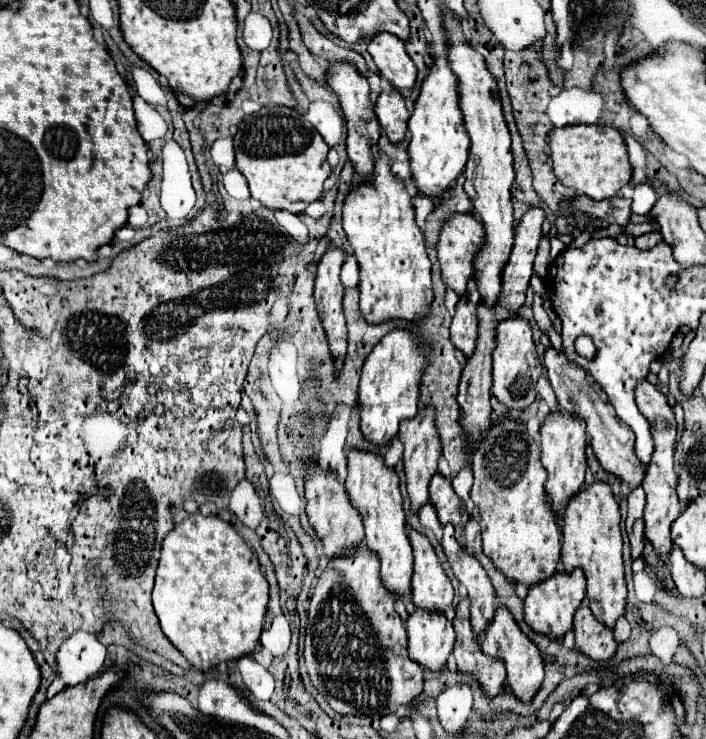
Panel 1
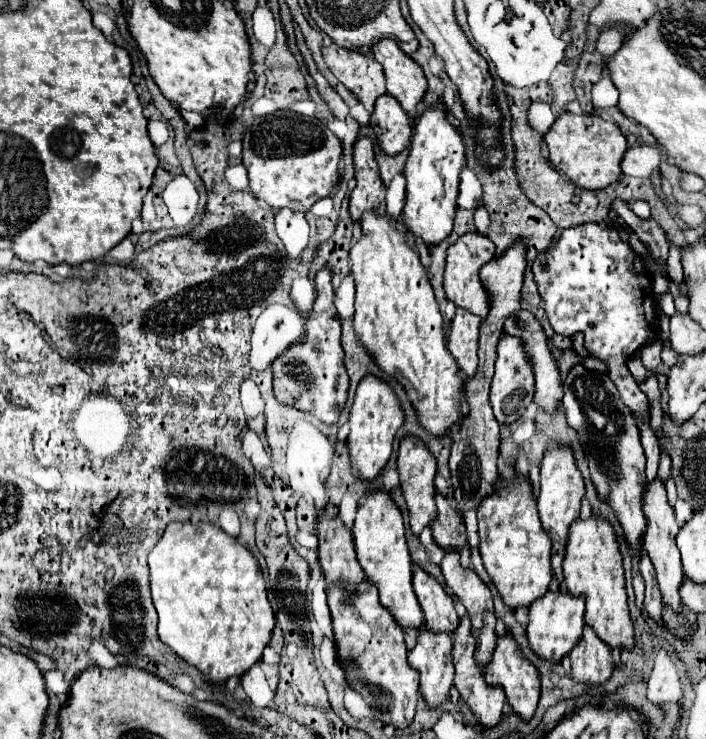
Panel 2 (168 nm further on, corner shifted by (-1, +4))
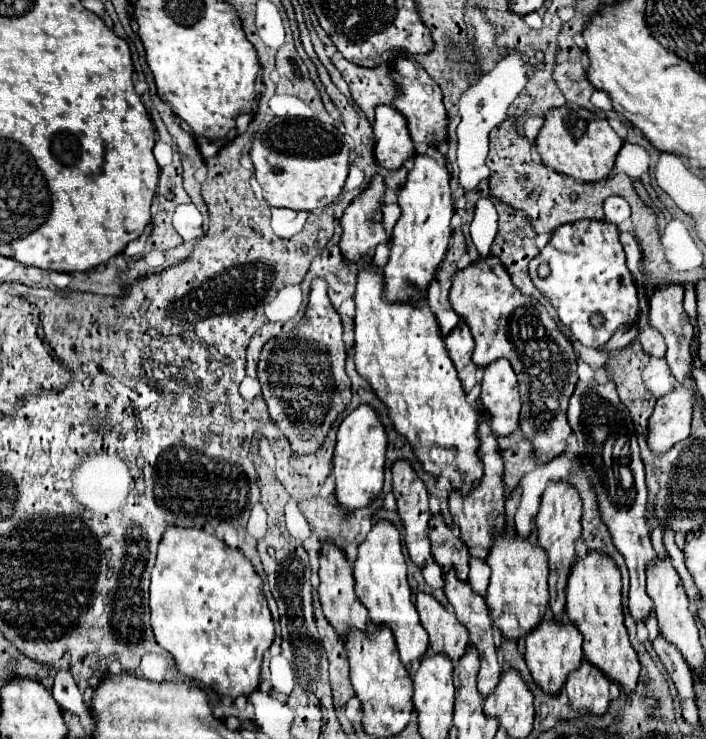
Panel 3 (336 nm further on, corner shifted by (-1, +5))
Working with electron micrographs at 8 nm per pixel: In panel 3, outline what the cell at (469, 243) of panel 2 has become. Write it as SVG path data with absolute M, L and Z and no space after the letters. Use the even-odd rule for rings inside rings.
M492 255L456 271L452 277L450 303L474 335L476 347L472 361L478 367L488 367L500 357L512 363L522 399L520 429L532 443L532 455L540 463L558 457L566 449L566 439L572 433L566 409L578 381L578 357L572 351L570 339L562 333L562 329L558 329L554 317L550 317L536 299L520 293L508 271Z

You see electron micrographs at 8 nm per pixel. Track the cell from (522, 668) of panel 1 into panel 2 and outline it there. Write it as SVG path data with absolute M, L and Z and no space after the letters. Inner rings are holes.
M506 632L504 636L498 636L496 648L492 652L492 658L484 666L484 678L490 680L490 684L498 684L498 686L504 688L506 698L508 698L512 710L518 716L522 716L522 720L530 720L532 718L532 714L536 712L536 706L538 706L538 698L540 698L540 672L522 654L518 642L514 640L514 636L510 632Z

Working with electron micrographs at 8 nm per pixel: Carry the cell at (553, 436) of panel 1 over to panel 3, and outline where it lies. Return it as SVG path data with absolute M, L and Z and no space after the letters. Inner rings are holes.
M548 483L542 503L536 515L536 535L538 535L538 545L546 551L548 555L548 585L550 585L550 611L554 615L554 621L564 619L564 605L566 605L566 581L572 571L572 565L576 563L576 539L582 533L580 527L580 517L582 517L582 499L578 491L568 485L568 483Z

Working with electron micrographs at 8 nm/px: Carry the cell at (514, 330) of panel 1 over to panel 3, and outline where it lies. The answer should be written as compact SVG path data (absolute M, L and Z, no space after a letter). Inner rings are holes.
M498 359L484 369L480 381L480 395L476 399L476 409L490 415L490 427L494 435L510 435L518 429L520 399L516 375L508 359Z

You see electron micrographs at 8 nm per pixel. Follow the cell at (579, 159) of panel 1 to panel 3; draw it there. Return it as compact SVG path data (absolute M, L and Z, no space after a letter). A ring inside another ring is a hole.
M564 105L552 109L546 115L534 145L536 151L542 155L546 167L552 167L562 175L570 175L576 181L592 183L592 181L608 179L612 175L614 159L622 147L622 139L610 127L608 119L598 117L596 113L582 107Z

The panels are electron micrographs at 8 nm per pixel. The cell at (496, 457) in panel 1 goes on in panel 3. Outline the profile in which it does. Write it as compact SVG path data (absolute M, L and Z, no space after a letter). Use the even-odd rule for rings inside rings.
M516 533L510 541L506 539L506 535L498 535L498 539L494 539L494 547L490 549L486 563L492 569L492 579L486 595L492 625L502 633L504 639L518 641L522 635L534 631L546 617L548 607L546 551L542 551L530 539L518 537Z

